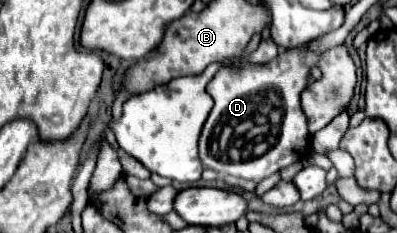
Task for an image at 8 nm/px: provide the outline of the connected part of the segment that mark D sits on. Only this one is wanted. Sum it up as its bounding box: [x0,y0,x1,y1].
[199,46,317,184]

